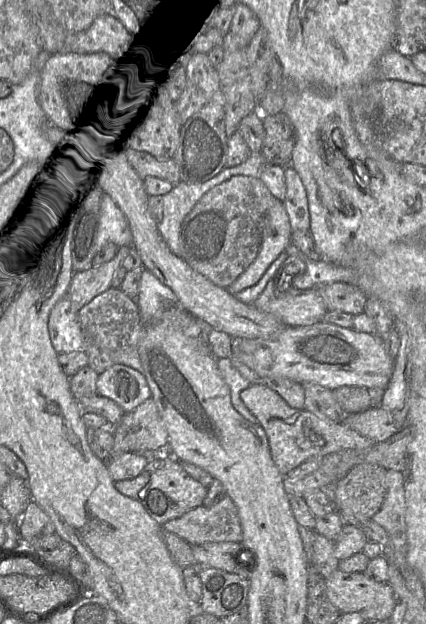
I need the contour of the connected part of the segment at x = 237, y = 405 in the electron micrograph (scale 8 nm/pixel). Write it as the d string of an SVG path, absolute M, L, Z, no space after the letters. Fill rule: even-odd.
M218 358L217 367L223 380L230 388L234 409L249 422L258 424L257 419L240 398L242 390L249 387L251 383L258 382L259 377L256 372L234 358Z

